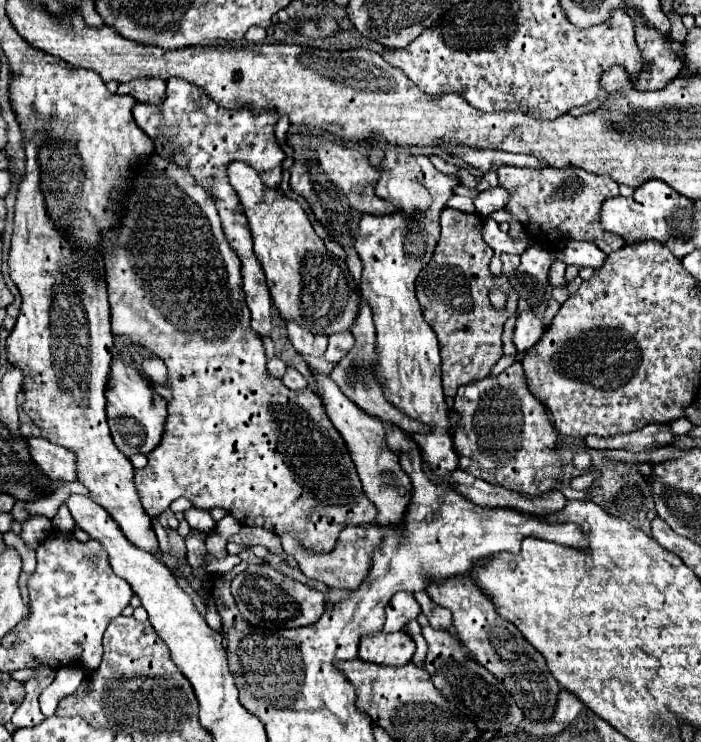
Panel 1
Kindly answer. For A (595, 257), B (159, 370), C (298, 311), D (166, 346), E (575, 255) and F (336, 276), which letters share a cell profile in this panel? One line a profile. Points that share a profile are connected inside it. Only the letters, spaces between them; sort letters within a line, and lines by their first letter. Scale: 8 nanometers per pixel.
A E
B
C F
D

